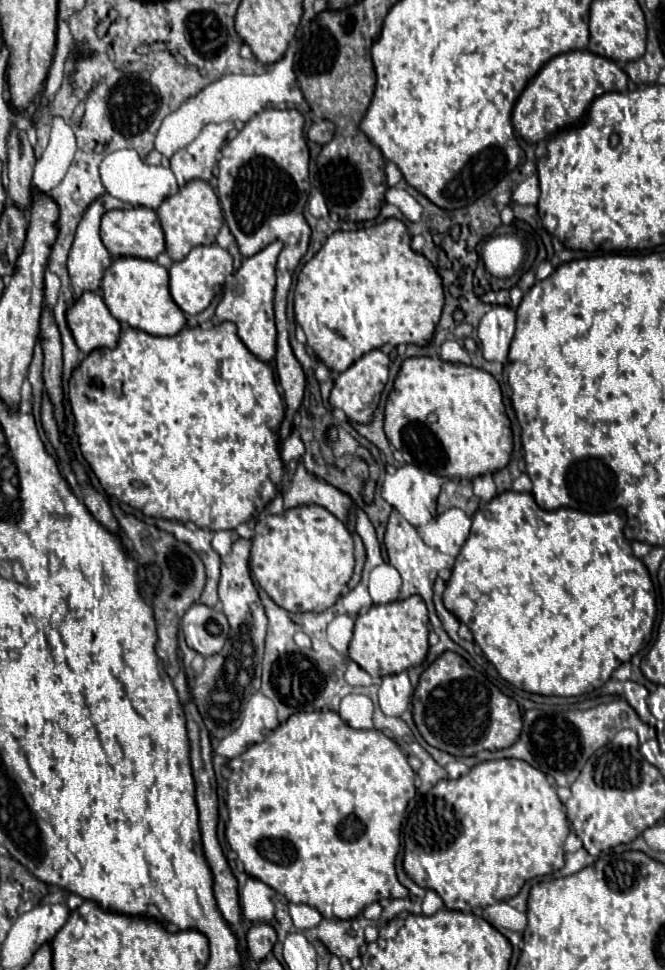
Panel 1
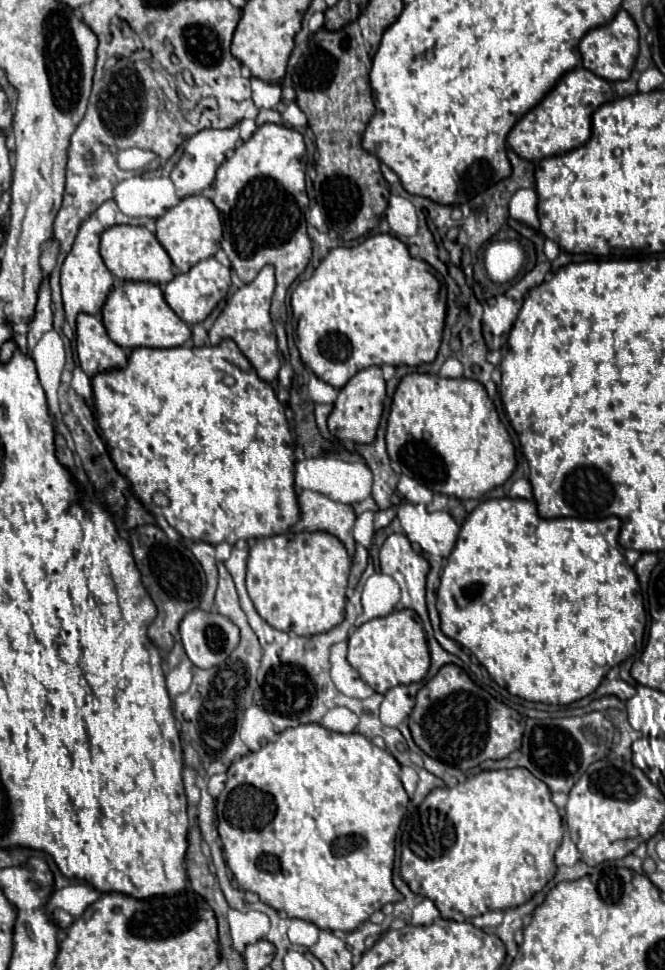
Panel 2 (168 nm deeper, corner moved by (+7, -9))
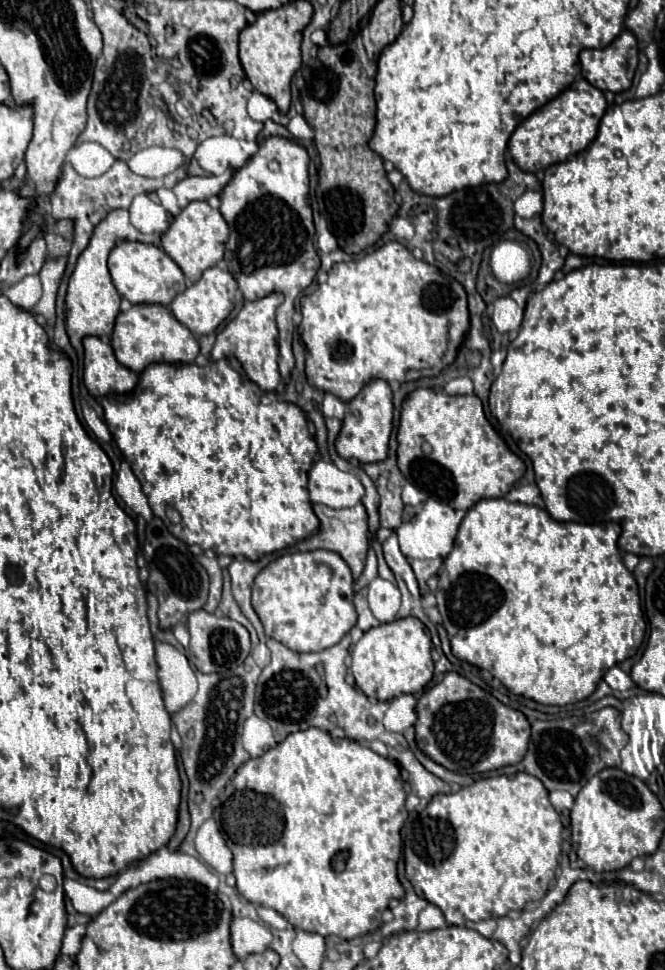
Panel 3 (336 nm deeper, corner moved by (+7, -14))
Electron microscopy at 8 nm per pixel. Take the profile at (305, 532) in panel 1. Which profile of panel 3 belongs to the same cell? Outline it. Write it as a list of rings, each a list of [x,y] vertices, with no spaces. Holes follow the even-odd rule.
[[[288,552],[258,572],[252,586],[252,606],[268,636],[298,652],[318,652],[338,644],[356,624],[352,586],[350,568],[338,552]]]

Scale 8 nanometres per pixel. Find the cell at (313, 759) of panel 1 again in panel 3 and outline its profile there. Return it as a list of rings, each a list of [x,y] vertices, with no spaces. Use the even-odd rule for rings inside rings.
[[[308,728],[308,730],[288,734],[286,740],[280,742],[276,748],[268,750],[260,758],[250,758],[248,762],[244,762],[238,768],[236,776],[232,778],[232,786],[234,786],[234,794],[220,806],[220,822],[222,822],[226,846],[234,854],[236,888],[240,896],[244,896],[248,902],[274,908],[298,930],[310,930],[322,936],[336,934],[344,940],[352,940],[356,936],[366,934],[368,930],[376,930],[382,924],[382,912],[388,908],[388,904],[404,896],[404,888],[396,878],[396,864],[400,858],[400,844],[402,844],[400,828],[404,826],[404,820],[408,818],[408,810],[404,806],[404,800],[406,800],[404,780],[400,776],[398,764],[392,758],[378,756],[376,752],[372,752],[370,748],[354,740],[348,740],[348,738],[338,740],[338,738],[332,738],[324,730]]]

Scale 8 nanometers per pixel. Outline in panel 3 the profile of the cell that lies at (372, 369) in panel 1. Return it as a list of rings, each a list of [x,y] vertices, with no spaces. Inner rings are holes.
[[[376,378],[372,382],[368,382],[356,398],[352,398],[350,402],[344,404],[348,410],[346,410],[346,416],[342,420],[342,428],[340,428],[340,434],[336,438],[336,452],[350,460],[358,460],[358,462],[378,462],[382,458],[386,458],[386,452],[388,452],[388,438],[390,438],[390,432],[392,432],[392,412],[394,412],[394,406],[392,406],[392,390],[388,386],[386,380],[382,378]]]

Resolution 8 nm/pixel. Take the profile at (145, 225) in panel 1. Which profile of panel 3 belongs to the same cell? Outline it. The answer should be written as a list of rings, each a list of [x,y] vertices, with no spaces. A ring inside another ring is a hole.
[[[122,240],[108,256],[108,270],[118,288],[120,296],[128,298],[132,304],[164,304],[168,306],[176,294],[186,288],[186,280],[178,264],[158,246]]]

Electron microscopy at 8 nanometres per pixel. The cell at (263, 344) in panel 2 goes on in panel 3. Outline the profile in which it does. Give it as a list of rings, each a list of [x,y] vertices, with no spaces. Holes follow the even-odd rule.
[[[272,292],[272,294],[268,294],[268,296],[260,298],[260,300],[244,302],[238,316],[234,320],[230,320],[228,326],[222,332],[218,332],[216,344],[212,348],[212,360],[236,356],[242,362],[248,378],[252,382],[256,382],[266,392],[276,390],[276,386],[280,382],[280,374],[278,374],[278,342],[276,342],[278,328],[276,328],[274,312],[282,304],[282,300],[284,300],[284,296],[280,292]]]

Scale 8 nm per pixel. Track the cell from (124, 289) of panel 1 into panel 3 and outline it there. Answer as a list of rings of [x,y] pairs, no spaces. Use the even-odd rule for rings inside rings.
[[[134,304],[130,310],[118,314],[110,344],[116,360],[134,372],[142,372],[150,362],[194,362],[198,354],[198,340],[194,334],[162,304]]]

